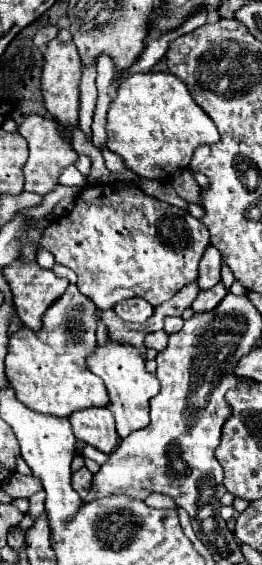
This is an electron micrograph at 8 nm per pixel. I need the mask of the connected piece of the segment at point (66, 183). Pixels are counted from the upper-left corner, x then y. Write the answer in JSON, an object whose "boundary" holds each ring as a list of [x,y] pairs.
{"boundary":[[[75,165],[65,167],[65,171],[61,171],[61,179],[57,179],[57,181],[59,181],[59,185],[63,185],[63,187],[75,187],[75,185],[87,183],[87,181],[83,179],[83,175],[77,171]]]}

